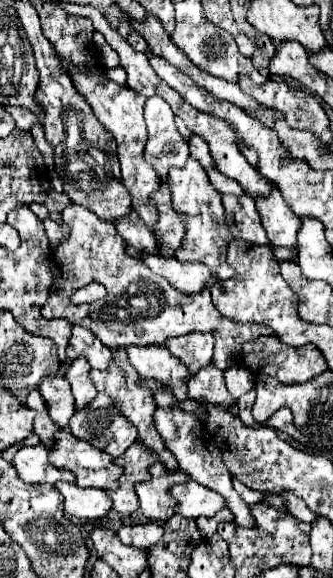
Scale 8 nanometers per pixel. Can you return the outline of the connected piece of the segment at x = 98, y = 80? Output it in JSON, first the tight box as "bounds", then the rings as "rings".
{"bounds":[69,65,159,231],"rings":[[[71,65],[69,73],[71,73],[71,79],[75,81],[77,91],[87,99],[93,113],[101,121],[101,125],[113,135],[113,139],[117,143],[117,157],[121,163],[121,179],[131,195],[133,209],[141,215],[145,225],[151,231],[155,231],[155,221],[159,221],[159,211],[155,209],[155,205],[151,205],[151,193],[155,193],[155,189],[159,189],[159,175],[143,159],[143,147],[147,141],[144,119],[144,106],[147,97],[135,93],[133,89],[127,89],[125,85],[113,83],[111,79],[107,79],[107,75],[103,71],[99,73],[93,69],[83,69],[83,67]]]}

